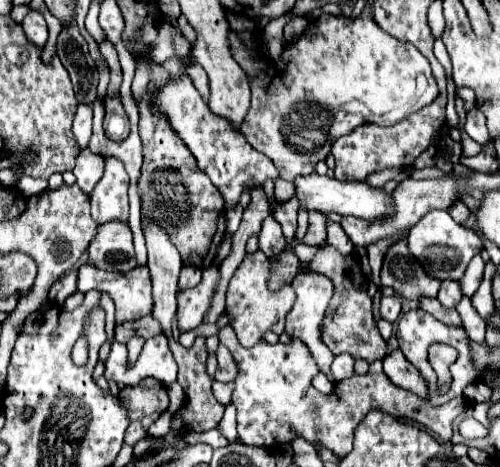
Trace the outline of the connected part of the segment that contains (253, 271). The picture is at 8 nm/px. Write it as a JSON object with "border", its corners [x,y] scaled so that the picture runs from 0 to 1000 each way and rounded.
{"border":[[[510,537],[490,546],[486,563],[474,572],[458,619],[454,619],[454,670],[462,675],[462,700],[470,704],[486,743],[506,743],[534,709],[550,709],[562,717],[570,709],[570,675],[590,649],[590,623],[582,610],[566,610],[558,623],[538,619],[542,597],[542,559]]]}

